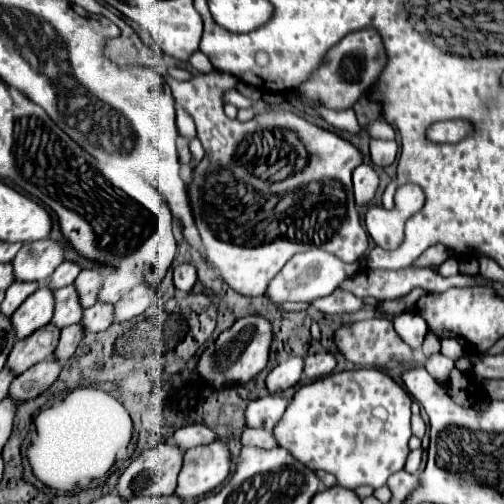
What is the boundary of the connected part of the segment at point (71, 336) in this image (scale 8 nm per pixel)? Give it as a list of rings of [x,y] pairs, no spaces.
[[[76,323],[76,325],[68,325],[62,329],[62,337],[60,337],[60,343],[58,343],[58,349],[54,353],[56,359],[62,359],[66,361],[74,351],[76,347],[80,345],[80,341],[84,339],[84,325],[82,323]]]

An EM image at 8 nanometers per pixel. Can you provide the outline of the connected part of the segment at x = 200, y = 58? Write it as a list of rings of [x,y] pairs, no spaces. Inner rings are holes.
[[[196,51],[196,55],[194,55],[192,59],[188,59],[188,63],[190,63],[196,71],[200,71],[200,73],[208,73],[208,71],[214,69],[212,63],[208,63],[208,57],[204,57],[200,51]]]

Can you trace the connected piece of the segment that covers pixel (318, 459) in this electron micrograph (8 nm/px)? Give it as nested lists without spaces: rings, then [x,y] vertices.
[[[358,369],[358,371],[342,371],[320,377],[314,383],[302,385],[290,405],[286,415],[274,429],[280,447],[286,447],[304,463],[312,467],[312,471],[328,471],[338,479],[338,485],[346,489],[356,489],[360,485],[370,485],[374,489],[384,487],[388,477],[400,469],[404,469],[406,457],[410,453],[410,405],[412,399],[392,377],[378,369]]]

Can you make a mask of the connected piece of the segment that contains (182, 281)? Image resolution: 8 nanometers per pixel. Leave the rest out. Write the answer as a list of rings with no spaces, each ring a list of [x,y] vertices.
[[[182,263],[174,269],[174,285],[176,289],[184,291],[184,293],[190,293],[192,287],[196,285],[198,281],[198,275],[196,275],[196,267],[190,265],[190,263]]]

